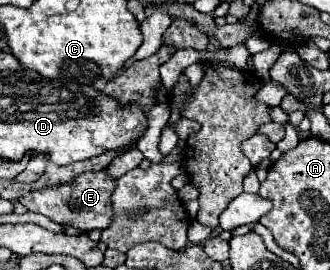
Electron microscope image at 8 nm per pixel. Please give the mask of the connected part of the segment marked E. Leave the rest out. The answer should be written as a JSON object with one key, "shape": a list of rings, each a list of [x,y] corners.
{"shape":[[[104,170],[100,172],[84,172],[76,180],[60,186],[46,186],[42,190],[30,192],[30,196],[20,198],[22,206],[26,206],[30,212],[44,214],[52,222],[64,224],[64,226],[74,226],[82,232],[90,232],[94,228],[104,230],[110,226],[114,212],[112,212],[112,192],[116,188],[116,180],[108,176]]]}

